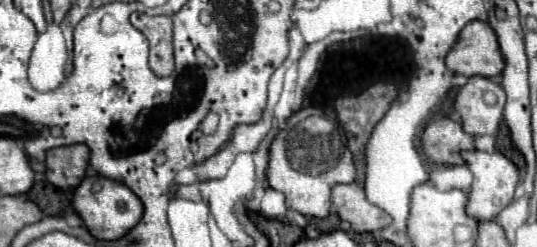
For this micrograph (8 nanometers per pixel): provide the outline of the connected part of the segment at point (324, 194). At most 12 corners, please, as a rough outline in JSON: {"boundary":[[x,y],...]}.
{"boundary":[[286,139],[268,151],[266,179],[286,207],[306,217],[330,213],[330,189],[354,181],[352,155],[318,177],[298,173]]}

